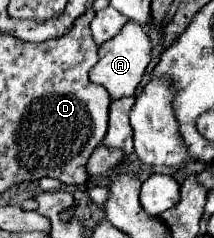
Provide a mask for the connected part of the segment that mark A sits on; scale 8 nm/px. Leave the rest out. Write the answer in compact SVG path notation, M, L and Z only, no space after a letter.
M128 21L116 37L112 37L110 41L106 41L100 47L98 55L100 55L100 61L90 71L90 81L96 85L102 85L110 93L112 99L130 97L130 95L134 95L134 91L152 59L152 43L150 43L150 37L144 33L144 29L138 23Z

